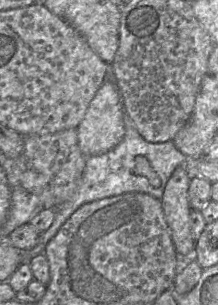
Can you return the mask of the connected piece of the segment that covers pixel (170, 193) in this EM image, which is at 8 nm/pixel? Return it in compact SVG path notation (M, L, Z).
M186 164L178 166L168 179L161 198L171 239L182 260L195 259L196 240L191 231L190 212L192 209L188 199L189 183L193 176L197 175L190 173Z

